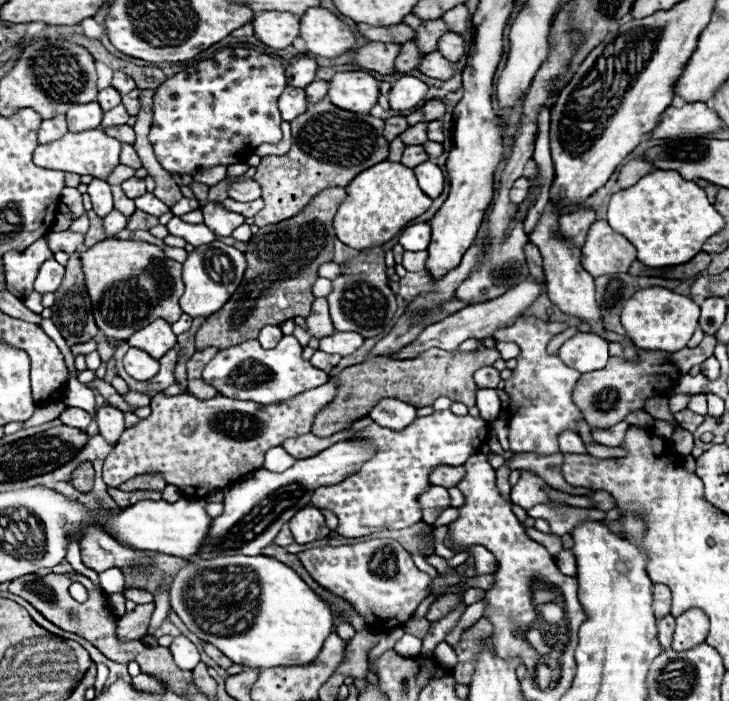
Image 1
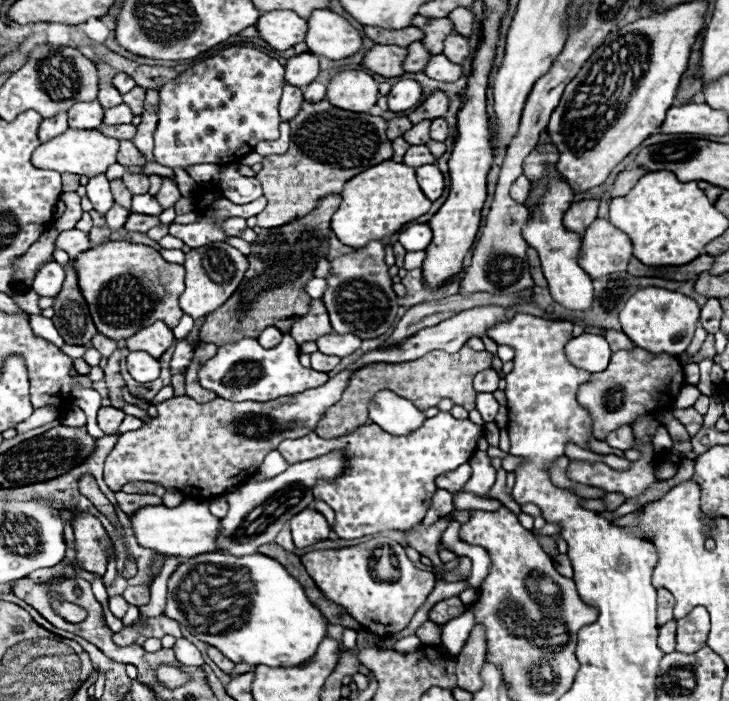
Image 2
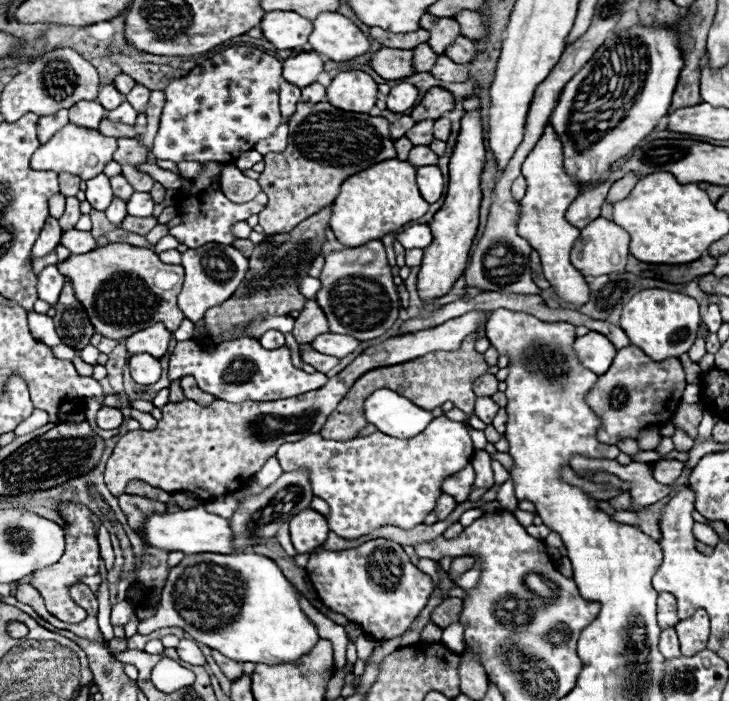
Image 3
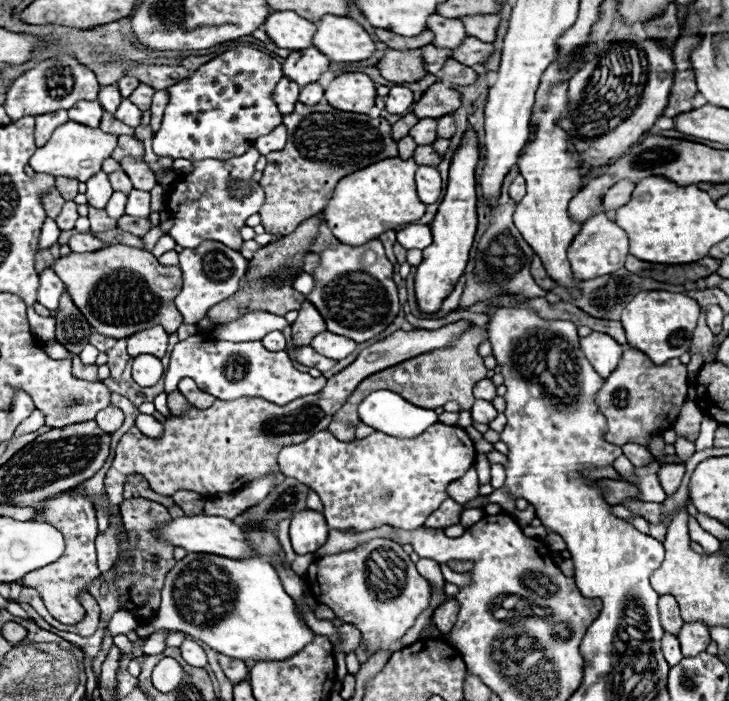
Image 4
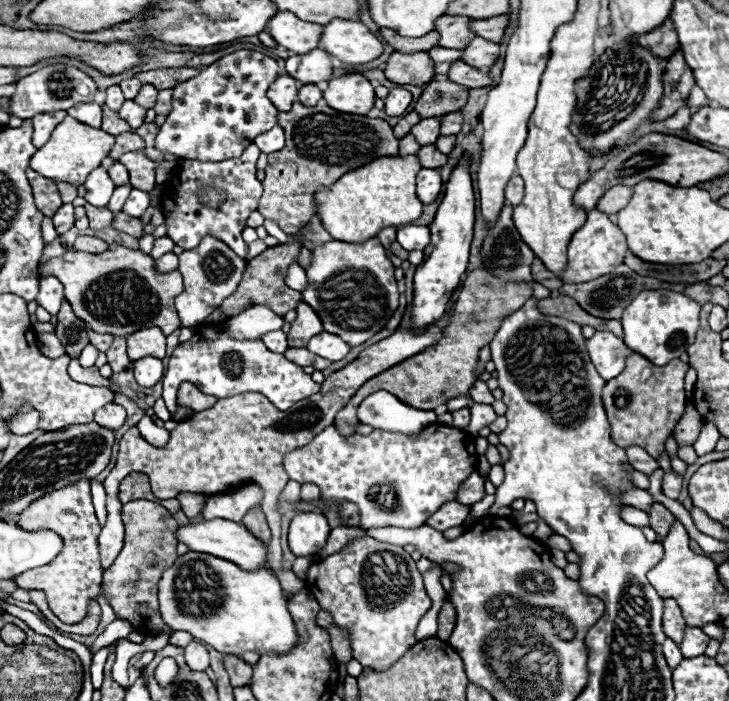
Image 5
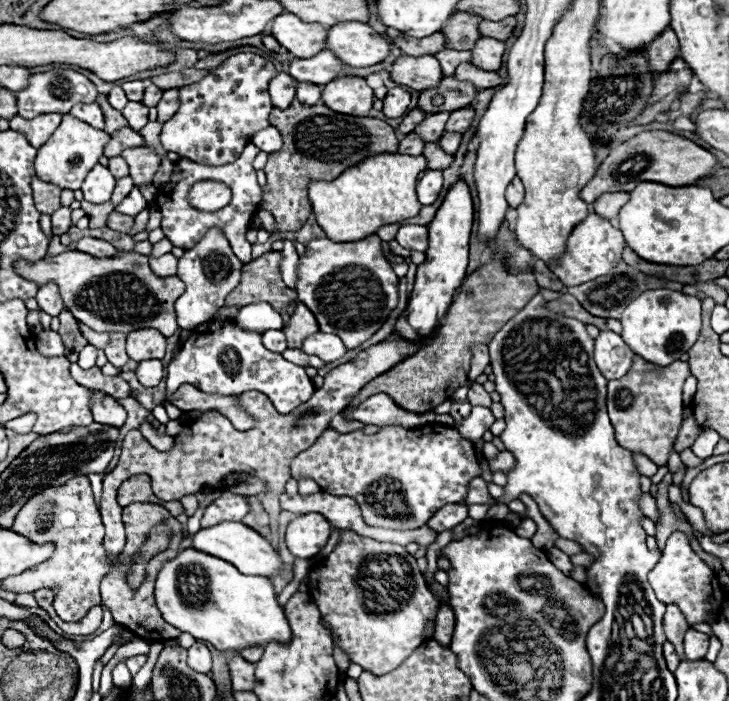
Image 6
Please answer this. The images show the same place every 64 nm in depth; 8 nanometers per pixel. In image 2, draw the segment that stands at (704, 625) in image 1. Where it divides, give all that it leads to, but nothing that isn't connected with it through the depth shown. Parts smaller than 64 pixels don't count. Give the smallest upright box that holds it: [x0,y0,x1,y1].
[676,606,710,654]

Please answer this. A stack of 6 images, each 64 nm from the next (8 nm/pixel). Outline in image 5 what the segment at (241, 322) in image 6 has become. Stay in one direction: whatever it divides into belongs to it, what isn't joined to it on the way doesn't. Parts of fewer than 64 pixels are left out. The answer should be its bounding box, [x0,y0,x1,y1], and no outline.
[222,306,284,338]

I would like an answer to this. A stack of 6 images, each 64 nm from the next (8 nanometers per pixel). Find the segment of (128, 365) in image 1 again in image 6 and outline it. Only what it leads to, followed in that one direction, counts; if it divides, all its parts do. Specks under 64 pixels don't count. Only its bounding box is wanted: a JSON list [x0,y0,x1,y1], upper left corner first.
[136,360,164,388]

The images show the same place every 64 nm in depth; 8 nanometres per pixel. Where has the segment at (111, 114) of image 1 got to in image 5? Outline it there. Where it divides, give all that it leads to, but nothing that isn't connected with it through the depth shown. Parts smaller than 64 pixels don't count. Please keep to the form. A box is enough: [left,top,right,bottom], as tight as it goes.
[120,100,146,130]

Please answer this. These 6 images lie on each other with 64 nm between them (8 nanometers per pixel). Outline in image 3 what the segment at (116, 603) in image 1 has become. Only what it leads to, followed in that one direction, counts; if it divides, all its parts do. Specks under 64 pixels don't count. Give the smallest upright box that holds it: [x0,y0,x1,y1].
[112,600,136,626]

